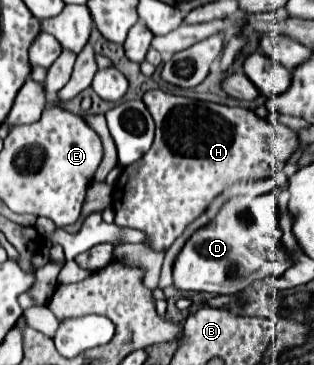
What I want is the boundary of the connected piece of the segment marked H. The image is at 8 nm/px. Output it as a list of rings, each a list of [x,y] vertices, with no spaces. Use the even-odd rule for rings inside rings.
[[[160,89],[146,91],[142,99],[156,123],[156,139],[142,163],[124,167],[112,193],[112,209],[116,213],[114,223],[120,227],[140,229],[150,241],[148,245],[156,251],[166,251],[184,229],[198,219],[210,203],[234,183],[262,181],[282,171],[288,159],[298,149],[298,135],[292,129],[282,129],[282,135],[268,119],[256,117],[252,111],[242,107],[226,107],[218,103],[204,103],[188,97],[164,93]]]

